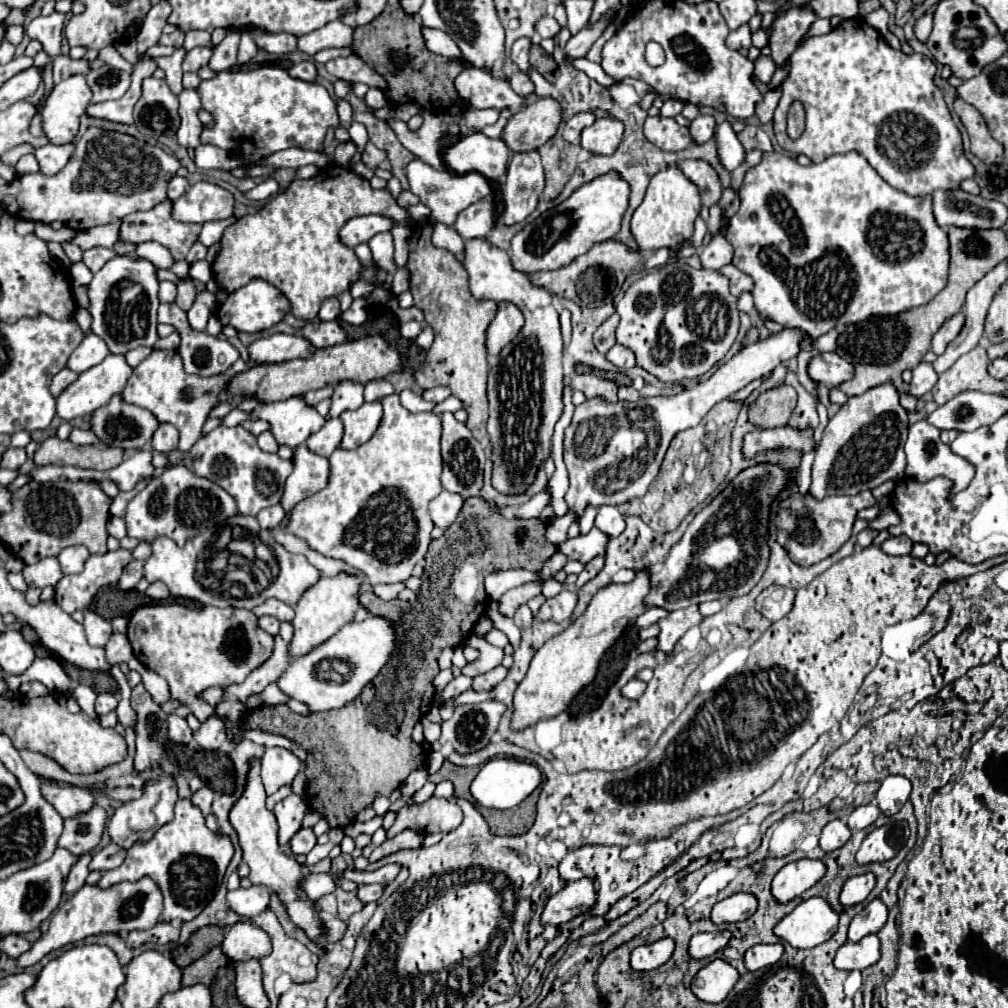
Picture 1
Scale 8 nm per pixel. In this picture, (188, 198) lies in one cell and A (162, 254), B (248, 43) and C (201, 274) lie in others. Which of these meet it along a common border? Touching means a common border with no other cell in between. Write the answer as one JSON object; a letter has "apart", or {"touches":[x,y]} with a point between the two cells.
{"A":"apart","B":"apart","C":"apart"}

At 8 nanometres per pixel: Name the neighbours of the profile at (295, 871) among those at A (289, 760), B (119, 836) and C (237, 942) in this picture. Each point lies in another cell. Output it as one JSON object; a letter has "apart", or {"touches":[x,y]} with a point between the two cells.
{"A":{"touches":[261,778]},"B":"apart","C":"apart"}

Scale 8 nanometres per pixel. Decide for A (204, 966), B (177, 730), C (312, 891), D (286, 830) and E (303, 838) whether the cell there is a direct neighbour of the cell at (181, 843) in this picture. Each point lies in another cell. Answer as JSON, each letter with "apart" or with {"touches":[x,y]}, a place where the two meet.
{"A":"apart","B":"apart","C":"apart","D":"apart","E":"apart"}

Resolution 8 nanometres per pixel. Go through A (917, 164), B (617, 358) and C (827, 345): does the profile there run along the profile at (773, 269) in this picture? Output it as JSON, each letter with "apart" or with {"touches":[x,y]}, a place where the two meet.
{"A":{"touches":[875,171]},"B":"apart","C":{"touches":[825,333]}}

